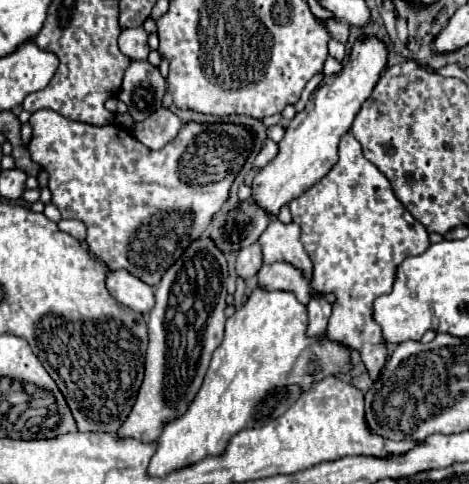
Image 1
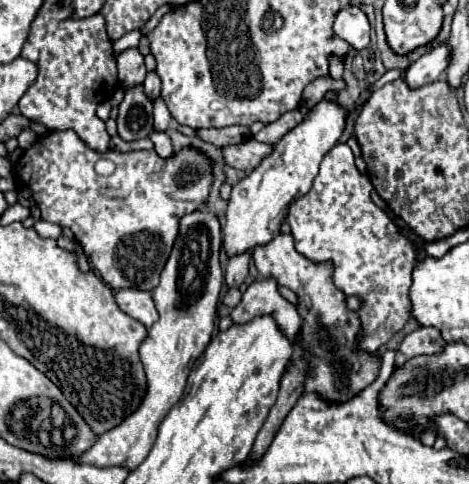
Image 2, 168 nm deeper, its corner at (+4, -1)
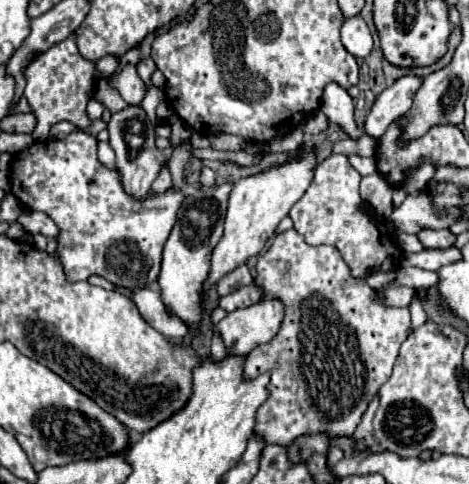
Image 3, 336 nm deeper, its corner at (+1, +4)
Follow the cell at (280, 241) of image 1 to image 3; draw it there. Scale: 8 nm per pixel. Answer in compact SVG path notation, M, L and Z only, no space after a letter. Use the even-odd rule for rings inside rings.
M294 228L274 238L268 252L258 258L256 272L256 284L264 288L262 298L278 298L286 306L286 318L276 338L256 346L244 364L246 378L272 372L270 398L256 416L256 434L264 436L266 444L280 446L288 446L296 436L306 432L328 432L332 436L352 434L370 400L392 374L398 348L410 332L408 308L388 308L380 304L376 292L364 280L350 276L348 266L334 246L308 246Z

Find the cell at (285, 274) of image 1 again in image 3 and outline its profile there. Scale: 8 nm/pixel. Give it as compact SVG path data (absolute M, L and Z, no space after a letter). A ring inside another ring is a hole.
M276 298L260 300L252 306L230 312L216 324L216 332L234 354L248 354L254 346L266 344L278 334L284 318L284 306Z

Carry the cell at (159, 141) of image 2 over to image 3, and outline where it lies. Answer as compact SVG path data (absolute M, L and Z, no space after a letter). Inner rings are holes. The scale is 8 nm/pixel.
M168 162L166 166L162 166L158 178L152 182L152 192L164 192L172 186L172 176L170 176L170 170L168 170Z

